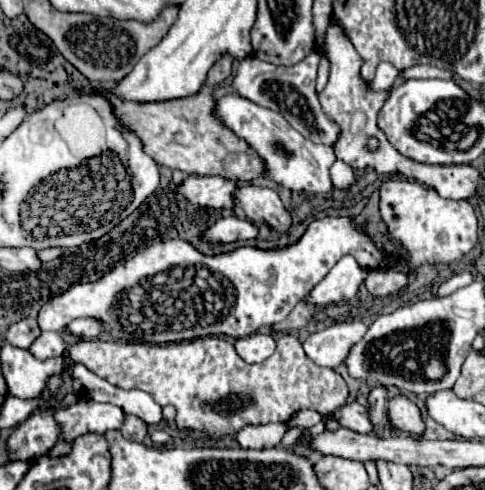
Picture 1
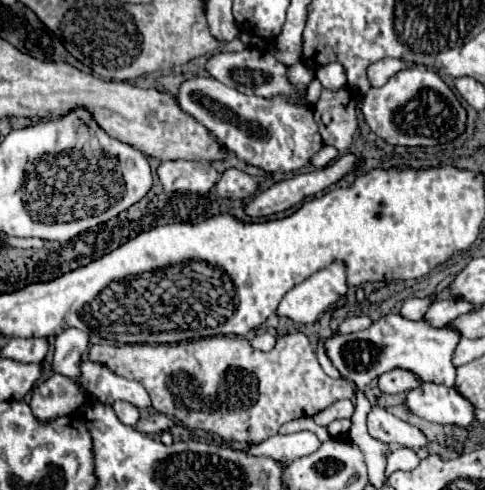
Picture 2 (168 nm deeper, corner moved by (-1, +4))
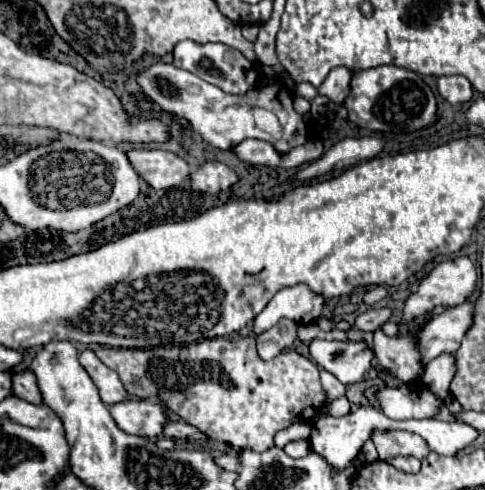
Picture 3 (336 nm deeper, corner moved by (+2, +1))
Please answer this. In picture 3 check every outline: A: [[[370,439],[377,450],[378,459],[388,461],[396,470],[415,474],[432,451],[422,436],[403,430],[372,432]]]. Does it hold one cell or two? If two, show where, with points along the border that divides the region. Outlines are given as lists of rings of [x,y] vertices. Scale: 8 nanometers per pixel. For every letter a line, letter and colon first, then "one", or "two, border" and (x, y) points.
A: two, border (388, 461), (392, 457), (399, 455), (414, 456), (421, 461)

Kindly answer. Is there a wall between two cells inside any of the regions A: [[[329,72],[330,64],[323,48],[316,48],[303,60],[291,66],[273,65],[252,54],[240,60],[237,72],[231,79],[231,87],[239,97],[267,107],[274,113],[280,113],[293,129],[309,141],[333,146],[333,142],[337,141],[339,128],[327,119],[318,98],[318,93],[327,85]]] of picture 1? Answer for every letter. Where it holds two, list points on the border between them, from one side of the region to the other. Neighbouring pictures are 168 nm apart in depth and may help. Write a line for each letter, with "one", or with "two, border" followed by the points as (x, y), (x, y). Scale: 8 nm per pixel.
A: two, border (319, 49), (321, 56), (315, 78), (315, 89), (318, 92)

